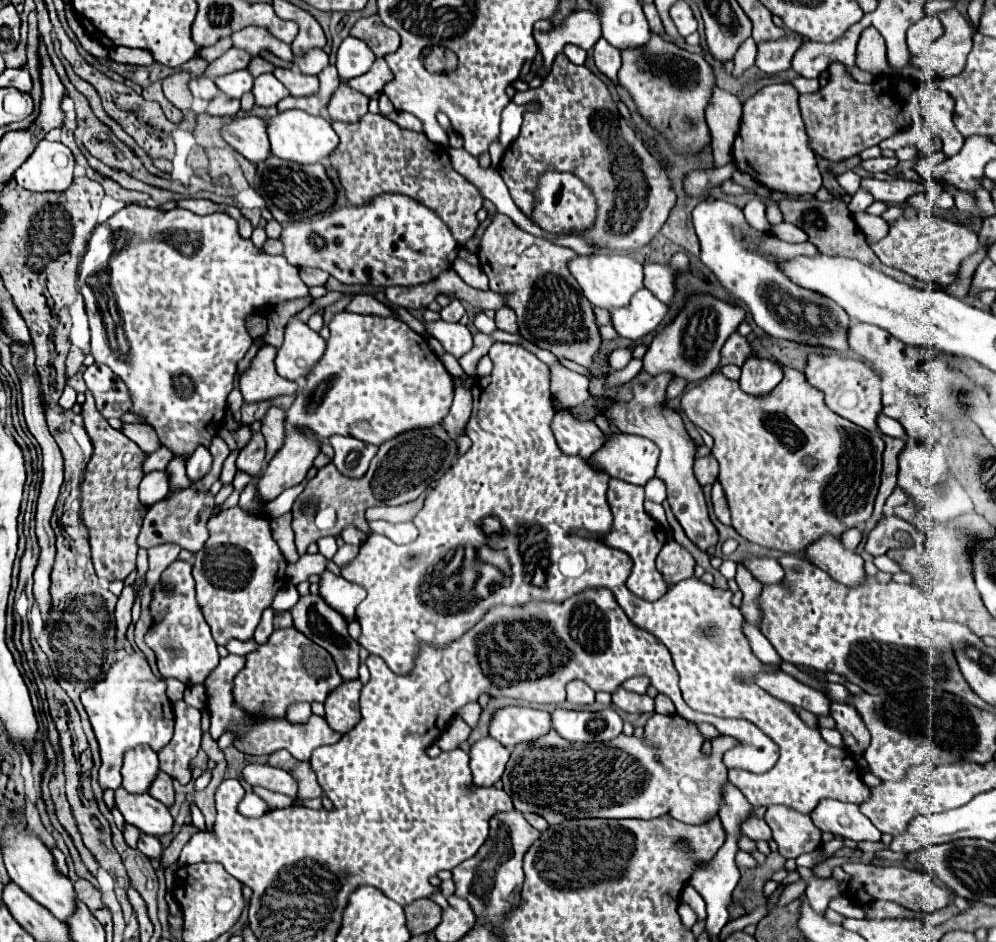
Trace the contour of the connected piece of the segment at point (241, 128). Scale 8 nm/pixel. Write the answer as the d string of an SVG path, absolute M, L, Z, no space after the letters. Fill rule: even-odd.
M248 115L234 119L222 127L222 137L252 163L260 163L270 157L268 125L260 117Z

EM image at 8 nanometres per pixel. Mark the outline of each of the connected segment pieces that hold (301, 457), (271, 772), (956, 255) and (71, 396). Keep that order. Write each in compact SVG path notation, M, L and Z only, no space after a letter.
M286 425L286 441L282 449L258 479L258 493L262 501L270 501L284 489L302 483L318 453L320 447L316 445L316 437L308 437L308 433L300 433L300 429Z
M246 765L242 773L244 781L250 783L252 787L264 787L268 791L276 791L286 797L296 797L298 791L296 779L284 769L276 769L270 765Z
M916 211L894 221L890 233L882 241L872 245L872 251L884 265L896 267L920 281L936 283L940 287L956 283L962 261L974 255L978 249L980 249L978 233L970 231L964 225L956 225L944 217L936 217L932 213L922 215Z
M66 385L64 391L59 399L60 406L63 409L71 410L74 404L76 403L77 392Z

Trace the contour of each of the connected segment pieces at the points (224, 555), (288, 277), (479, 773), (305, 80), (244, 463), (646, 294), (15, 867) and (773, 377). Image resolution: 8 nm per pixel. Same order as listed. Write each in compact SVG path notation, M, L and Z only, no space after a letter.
M232 507L210 517L208 531L210 537L204 549L196 553L192 569L196 599L218 645L226 645L234 637L246 641L254 635L262 611L288 581L288 561L272 539L270 519L266 515L250 515L240 507Z
M138 203L124 205L108 221L96 225L92 235L88 237L86 251L84 251L84 257L80 261L80 277L78 279L80 279L80 285L82 285L80 293L84 297L86 313L88 313L88 319L90 319L94 359L98 363L108 365L120 379L124 379L124 383L130 389L132 401L134 401L132 413L142 415L144 423L150 423L156 429L160 443L166 445L168 449L172 449L174 455L186 455L186 457L190 457L190 453L198 445L208 447L212 437L216 437L216 433L222 425L222 419L226 415L226 397L230 395L230 391L234 387L232 379L236 375L236 363L252 347L252 337L246 331L246 319L250 315L256 315L256 313L266 313L268 309L272 309L274 305L278 305L282 301L306 297L308 291L310 291L310 287L300 279L300 269L296 265L290 265L286 261L286 257L264 253L262 249L254 247L252 239L240 237L238 225L230 215L210 213L210 215L202 217L202 215L196 215L196 213L192 213L188 209L180 209L180 207L164 211L160 207L142 207Z
M492 737L474 743L470 751L470 769L474 783L480 787L492 787L496 781L500 781L508 757L510 751Z
M280 67L274 71L274 75L278 81L282 81L288 87L290 95L294 97L306 97L312 93L318 93L320 89L318 77L314 75L304 75L300 71L290 71L290 69L280 69Z
M258 431L252 435L252 439L248 441L246 447L240 449L238 459L236 459L236 467L246 471L248 475L258 475L262 471L262 461L264 461L264 435Z
M640 289L626 307L612 311L612 325L620 337L638 341L656 331L666 315L668 305L656 299L648 289Z
M14 815L10 819L2 841L2 851L10 879L20 889L24 889L24 893L28 893L34 901L44 905L56 919L66 921L66 917L76 911L76 891L70 877L56 869L56 861L52 861L50 849L46 849L38 837L26 831L26 819L22 819L20 815Z
M748 357L742 365L740 387L752 395L764 395L782 381L782 365L776 359Z

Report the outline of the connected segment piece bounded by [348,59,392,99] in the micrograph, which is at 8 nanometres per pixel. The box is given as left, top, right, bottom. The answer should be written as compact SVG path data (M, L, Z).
M376 59L376 63L372 65L372 69L364 75L364 77L356 77L352 81L348 81L348 85L360 93L364 93L366 97L378 99L382 93L384 83L388 83L392 79L392 73L388 69L388 65L384 63L384 59Z

